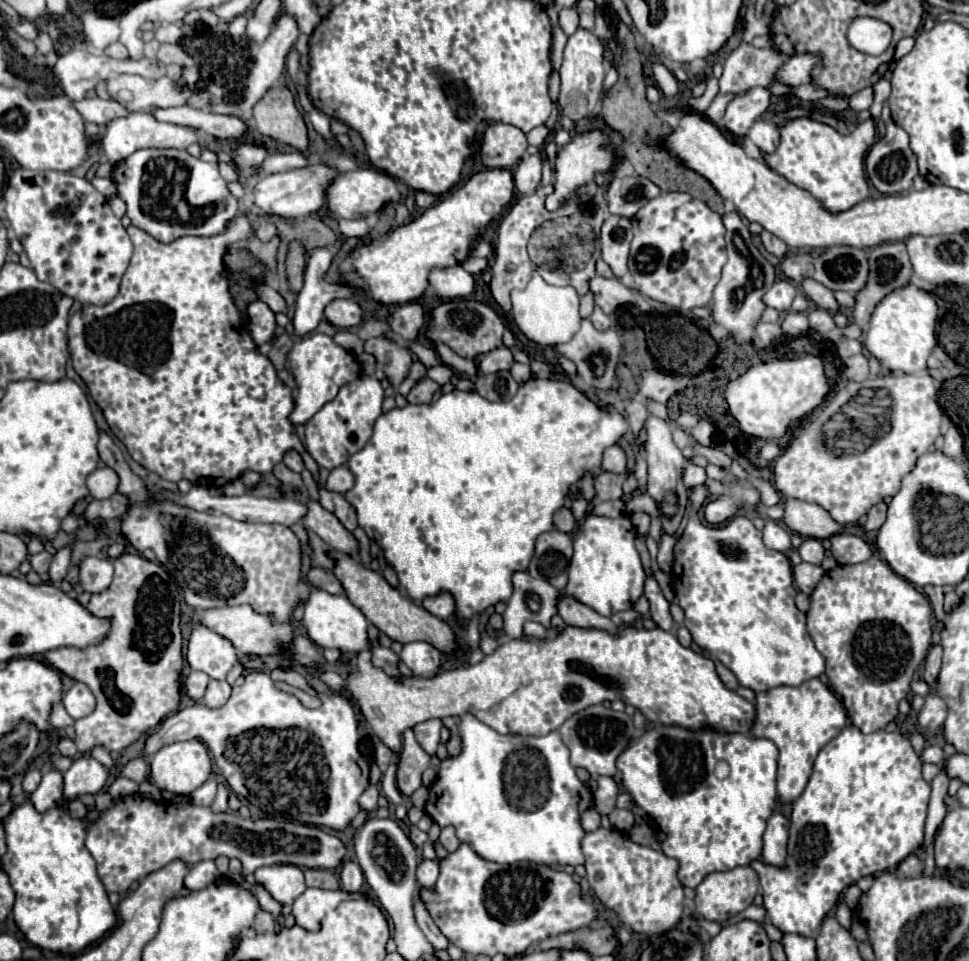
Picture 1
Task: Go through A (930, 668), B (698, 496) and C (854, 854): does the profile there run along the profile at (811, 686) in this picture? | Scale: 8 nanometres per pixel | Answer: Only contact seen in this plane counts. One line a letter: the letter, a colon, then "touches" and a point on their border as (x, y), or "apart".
A: apart
B: touches (786, 685)
C: touches (814, 761)

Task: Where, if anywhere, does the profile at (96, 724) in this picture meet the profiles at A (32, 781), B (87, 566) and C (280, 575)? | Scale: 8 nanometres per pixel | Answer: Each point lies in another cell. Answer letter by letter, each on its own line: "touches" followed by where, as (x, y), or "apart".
A: apart
B: touches (111, 580)
C: touches (173, 579)

